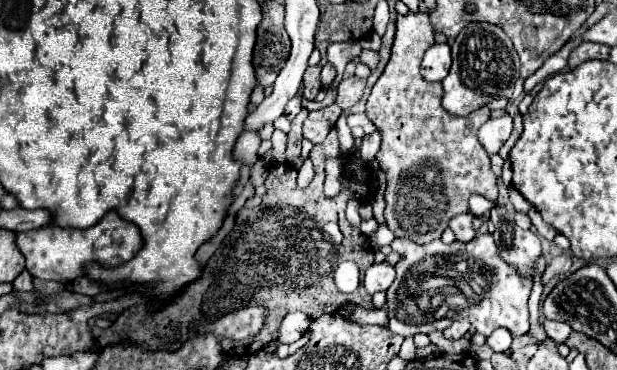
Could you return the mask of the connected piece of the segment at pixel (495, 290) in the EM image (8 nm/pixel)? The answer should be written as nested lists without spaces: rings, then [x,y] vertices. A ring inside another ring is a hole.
[[[490,233],[476,235],[468,243],[454,241],[450,245],[444,245],[442,241],[416,245],[410,239],[394,239],[390,247],[396,253],[404,255],[404,259],[400,259],[396,263],[396,279],[388,289],[388,301],[386,301],[388,311],[390,311],[388,329],[392,333],[398,333],[402,337],[412,337],[416,333],[444,331],[448,325],[452,325],[452,321],[456,321],[460,317],[468,319],[472,323],[472,327],[486,337],[498,327],[512,331],[514,337],[528,333],[528,329],[530,329],[528,297],[530,297],[530,289],[532,289],[532,279],[528,279],[526,275],[520,275],[516,271],[516,267],[508,267],[508,263],[504,263],[504,259],[500,259],[498,247]],[[432,263],[436,263],[436,269],[452,269],[454,273],[458,273],[462,277],[460,287],[458,287],[460,301],[456,301],[456,303],[452,301],[450,303],[452,307],[438,307],[438,311],[432,313],[432,319],[422,319],[422,311],[404,311],[404,289],[402,287],[404,287],[404,279],[408,279],[408,271],[412,271],[412,267],[432,267]],[[464,277],[472,277],[472,283],[470,283],[470,279],[464,279]]]

